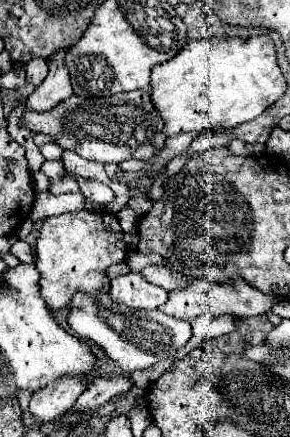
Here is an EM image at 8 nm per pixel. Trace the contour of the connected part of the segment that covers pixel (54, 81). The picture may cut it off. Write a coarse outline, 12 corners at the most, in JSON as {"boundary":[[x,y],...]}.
{"boundary":[[66,54],[48,58],[46,80],[26,100],[32,110],[50,110],[74,94]]}

